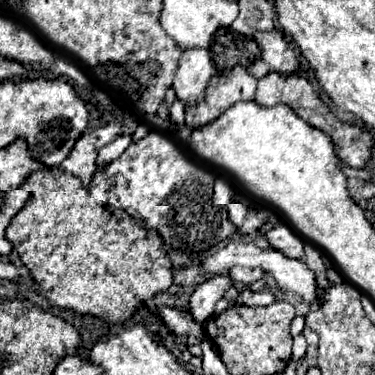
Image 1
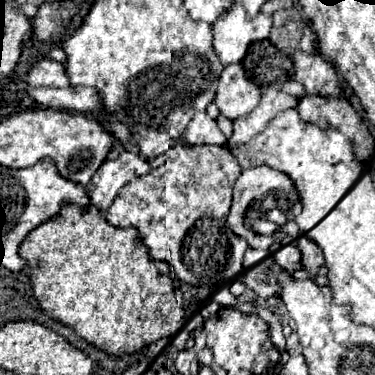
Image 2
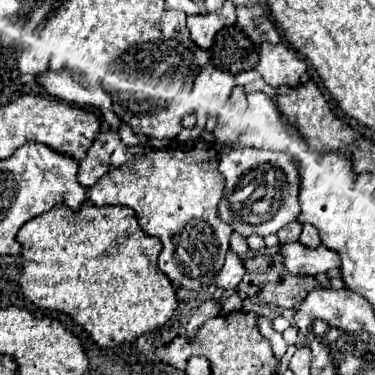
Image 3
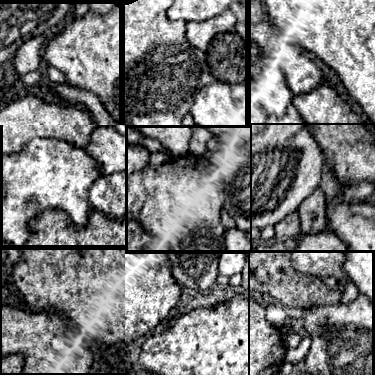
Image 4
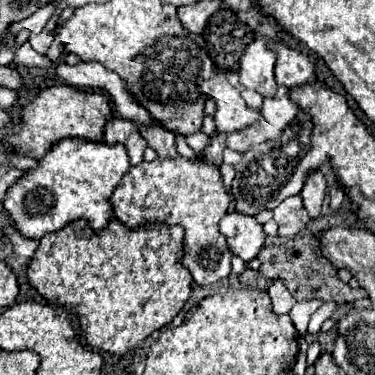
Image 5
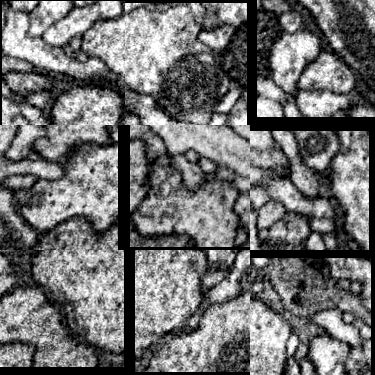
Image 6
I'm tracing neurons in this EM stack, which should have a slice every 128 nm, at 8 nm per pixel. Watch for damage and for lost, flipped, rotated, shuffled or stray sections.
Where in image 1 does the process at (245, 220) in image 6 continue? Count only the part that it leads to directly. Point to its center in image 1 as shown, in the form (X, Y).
(203, 302)

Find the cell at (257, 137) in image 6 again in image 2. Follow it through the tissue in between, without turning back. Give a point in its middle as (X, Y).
(237, 96)

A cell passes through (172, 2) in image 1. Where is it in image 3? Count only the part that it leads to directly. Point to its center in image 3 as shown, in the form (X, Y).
(203, 27)

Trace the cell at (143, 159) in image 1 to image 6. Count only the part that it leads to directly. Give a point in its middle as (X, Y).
(208, 217)

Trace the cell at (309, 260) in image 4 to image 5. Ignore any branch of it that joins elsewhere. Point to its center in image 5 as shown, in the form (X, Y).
(364, 254)

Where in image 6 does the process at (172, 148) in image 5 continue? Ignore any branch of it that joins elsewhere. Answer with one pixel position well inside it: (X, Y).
(194, 178)

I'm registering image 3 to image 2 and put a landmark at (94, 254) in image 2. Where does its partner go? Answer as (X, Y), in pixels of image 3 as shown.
(80, 239)

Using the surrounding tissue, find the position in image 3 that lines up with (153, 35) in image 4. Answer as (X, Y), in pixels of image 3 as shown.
(157, 28)

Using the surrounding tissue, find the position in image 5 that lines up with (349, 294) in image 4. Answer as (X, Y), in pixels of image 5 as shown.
(358, 285)

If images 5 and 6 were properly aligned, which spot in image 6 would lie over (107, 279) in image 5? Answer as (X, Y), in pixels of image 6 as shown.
(102, 272)

